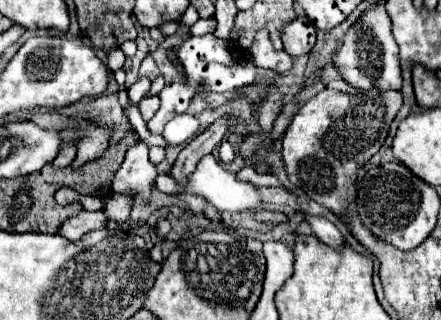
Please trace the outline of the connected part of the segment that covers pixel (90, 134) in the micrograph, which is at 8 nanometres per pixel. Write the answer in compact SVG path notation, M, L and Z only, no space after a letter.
M80 121L80 129L82 129L82 137L76 139L78 155L72 165L84 165L86 161L92 161L100 157L108 147L108 137L110 137L108 129L102 129L98 125L84 123L84 121Z

